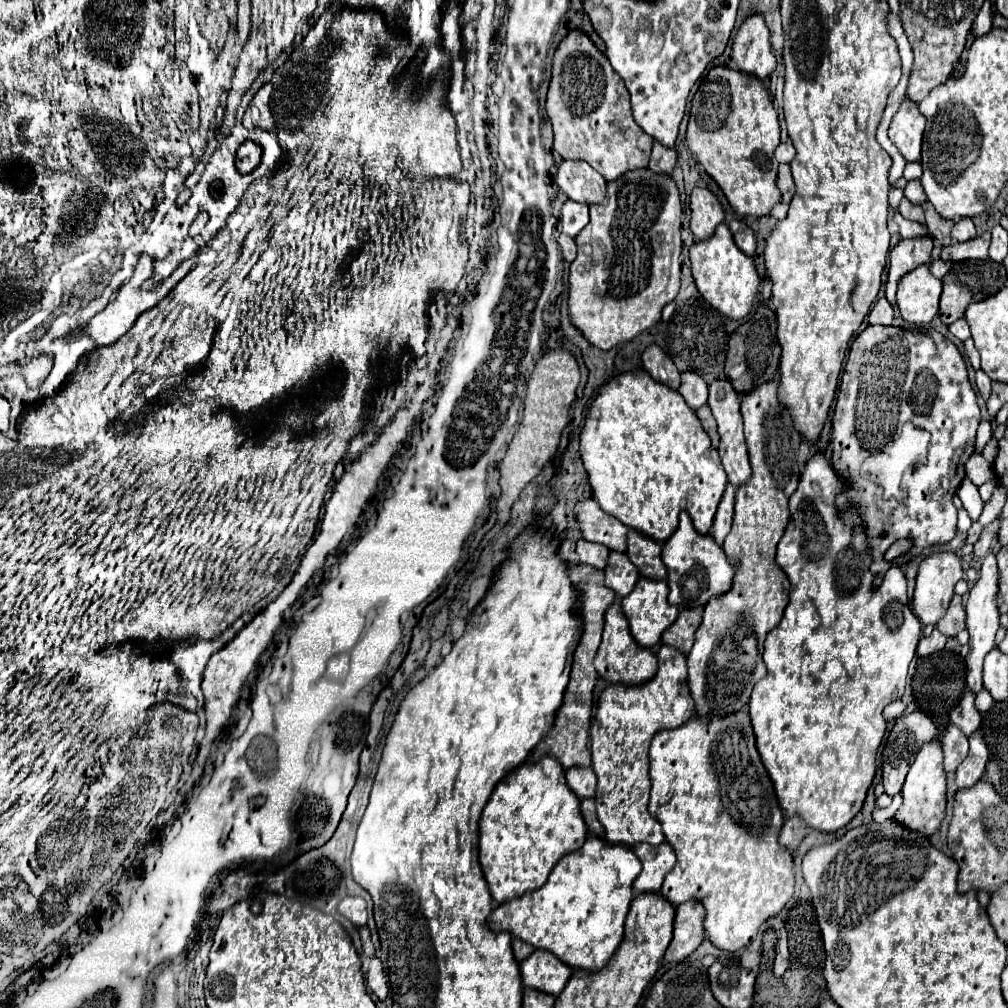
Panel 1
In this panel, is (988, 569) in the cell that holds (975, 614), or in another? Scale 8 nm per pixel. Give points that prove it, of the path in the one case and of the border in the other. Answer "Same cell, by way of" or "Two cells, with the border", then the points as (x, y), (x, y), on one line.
Same cell, by way of (984, 592)

